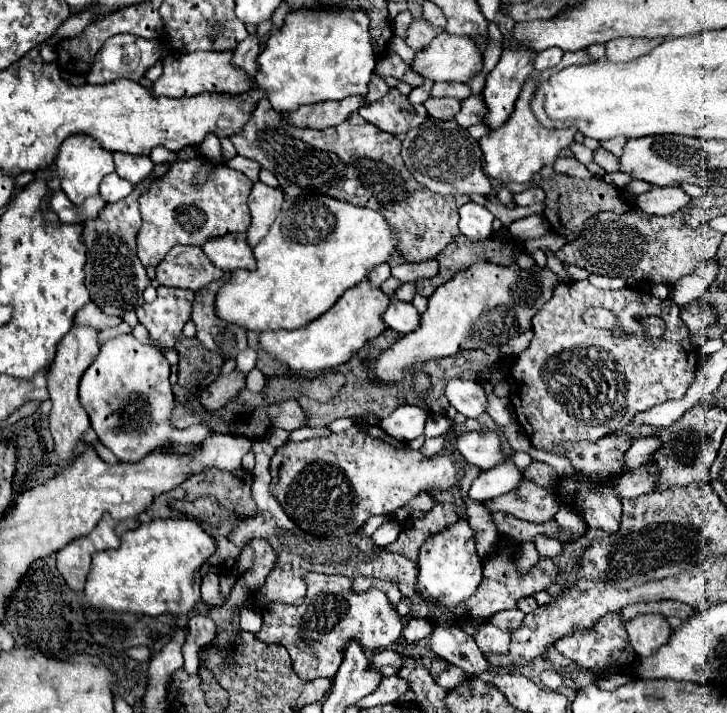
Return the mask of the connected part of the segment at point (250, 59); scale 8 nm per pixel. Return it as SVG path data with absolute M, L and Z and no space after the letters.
M249 34L241 44L237 44L233 52L233 64L241 70L245 70L249 76L255 76L257 72L257 56L261 52L261 40L257 34Z

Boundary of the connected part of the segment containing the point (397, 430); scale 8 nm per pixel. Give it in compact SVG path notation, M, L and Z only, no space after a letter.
M403 406L403 408L397 408L389 418L381 420L381 428L401 440L401 442L409 442L417 436L423 434L423 428L425 428L425 422L427 422L427 412L419 406Z

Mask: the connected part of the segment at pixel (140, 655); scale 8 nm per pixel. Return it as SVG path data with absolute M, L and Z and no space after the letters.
M138 646L130 648L126 651L126 654L134 660L139 662L147 662L150 660L151 652L146 646Z

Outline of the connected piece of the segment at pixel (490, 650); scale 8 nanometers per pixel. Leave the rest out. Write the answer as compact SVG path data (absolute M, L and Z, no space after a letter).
M489 622L475 636L475 642L483 654L505 654L509 650L509 634Z

